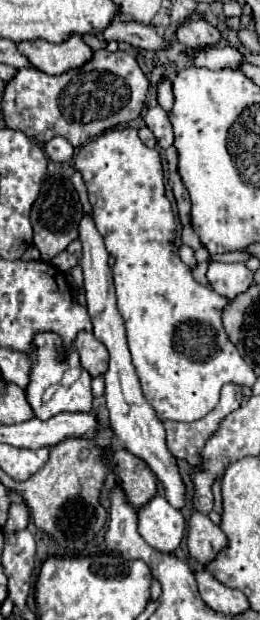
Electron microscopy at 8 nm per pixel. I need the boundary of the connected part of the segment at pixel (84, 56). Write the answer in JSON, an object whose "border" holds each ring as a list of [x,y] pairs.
{"border":[[[73,36],[61,44],[29,40],[17,46],[31,60],[31,64],[45,74],[65,74],[69,70],[81,68],[93,58],[93,48],[85,44],[81,36]]]}

